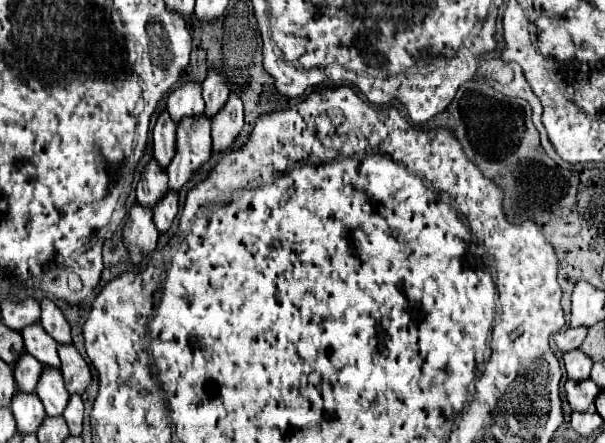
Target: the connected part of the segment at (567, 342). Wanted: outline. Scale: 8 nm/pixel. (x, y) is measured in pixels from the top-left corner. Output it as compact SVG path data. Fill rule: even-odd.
M563 328L553 338L555 338L555 344L559 346L559 350L567 352L571 348L579 348L585 334L587 334L587 328Z

